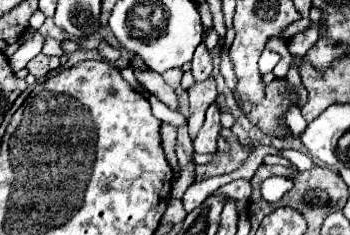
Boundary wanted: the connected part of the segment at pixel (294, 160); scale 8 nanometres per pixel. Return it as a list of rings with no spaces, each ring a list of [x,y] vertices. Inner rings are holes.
[[[280,150],[281,156],[286,158],[291,162],[293,166],[295,166],[299,171],[310,170],[315,166],[315,163],[308,155],[295,151],[295,150]]]

